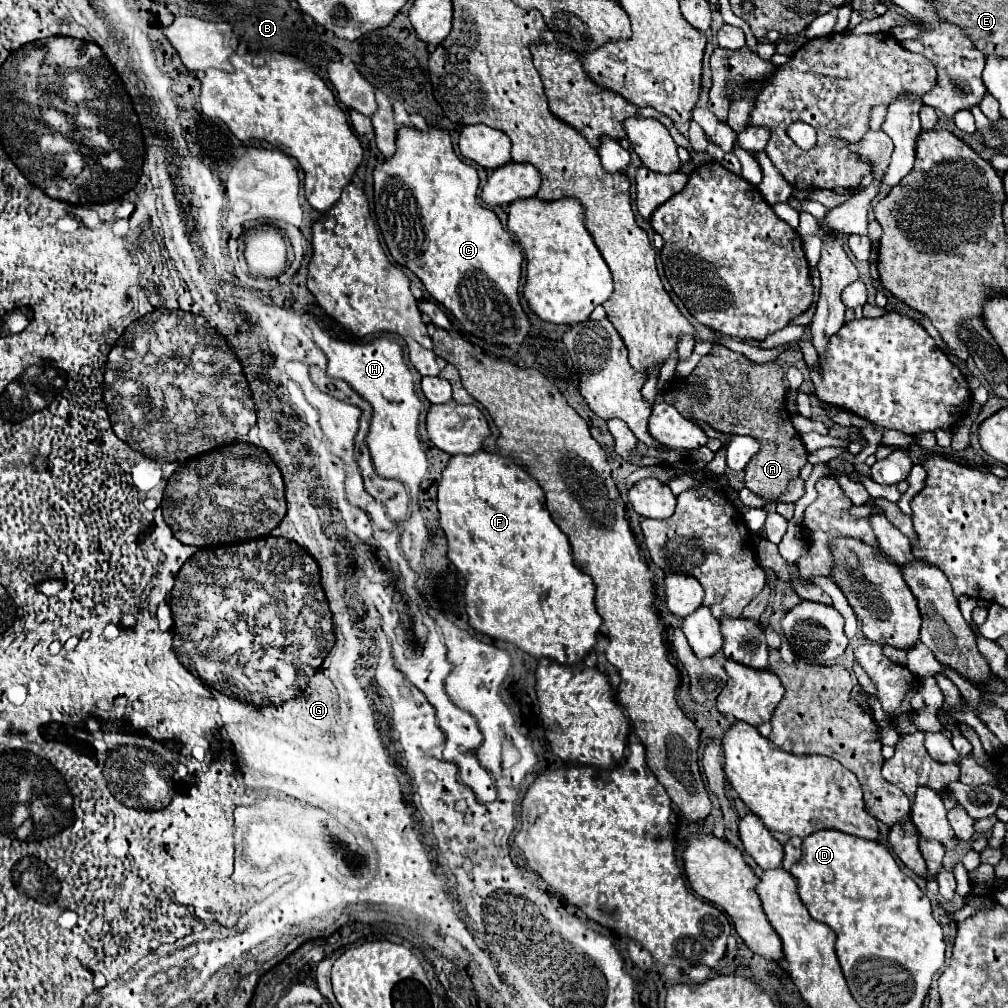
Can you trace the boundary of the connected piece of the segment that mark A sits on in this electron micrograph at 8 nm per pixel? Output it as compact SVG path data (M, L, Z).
M714 344L690 376L698 376L708 392L712 392L706 412L716 412L716 430L722 434L746 434L760 440L762 450L746 466L746 488L764 500L776 500L788 492L788 484L798 478L800 468L808 462L808 452L784 406L784 370L776 362L756 364L722 344Z

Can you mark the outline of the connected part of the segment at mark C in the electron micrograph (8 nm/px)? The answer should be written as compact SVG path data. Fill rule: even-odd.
M400 126L396 132L394 156L374 168L374 212L392 258L410 268L432 298L464 324L466 332L492 344L516 346L522 344L530 330L528 316L518 300L522 252L514 238L504 230L498 216L480 206L478 184L476 168L456 156L448 130L436 126L430 126L428 130Z

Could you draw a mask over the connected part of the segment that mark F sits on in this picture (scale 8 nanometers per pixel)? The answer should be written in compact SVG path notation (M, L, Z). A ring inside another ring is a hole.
M492 452L452 456L438 484L440 526L448 540L448 558L466 576L466 612L474 630L516 644L534 658L552 658L558 664L578 664L596 646L602 618L594 606L592 576L574 566L568 538L544 508L544 492L520 466L506 464Z

